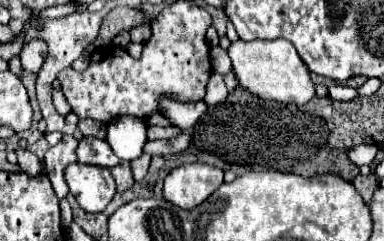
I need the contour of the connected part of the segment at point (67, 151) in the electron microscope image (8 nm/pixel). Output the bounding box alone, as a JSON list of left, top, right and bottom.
[45,136,77,198]

